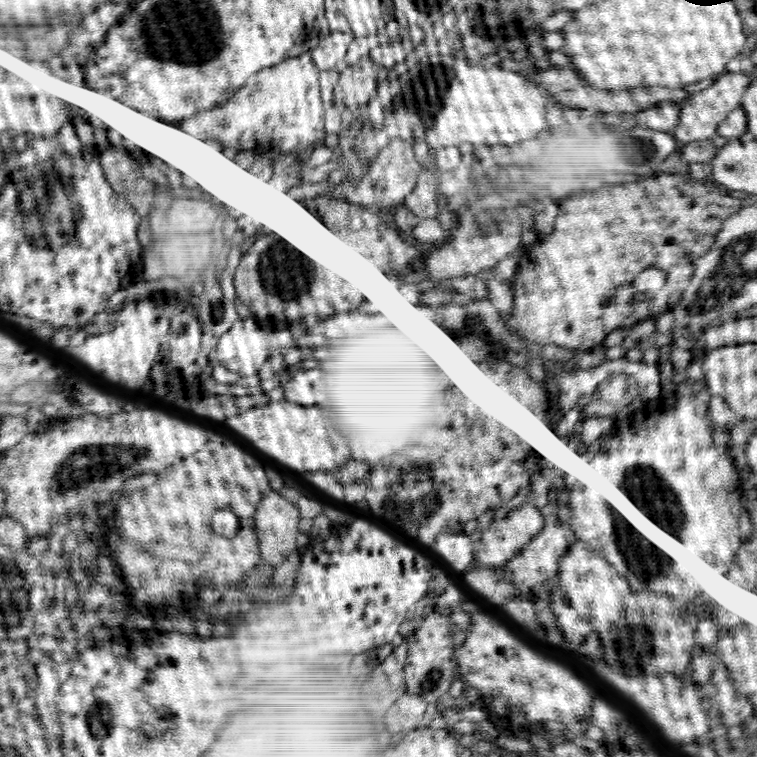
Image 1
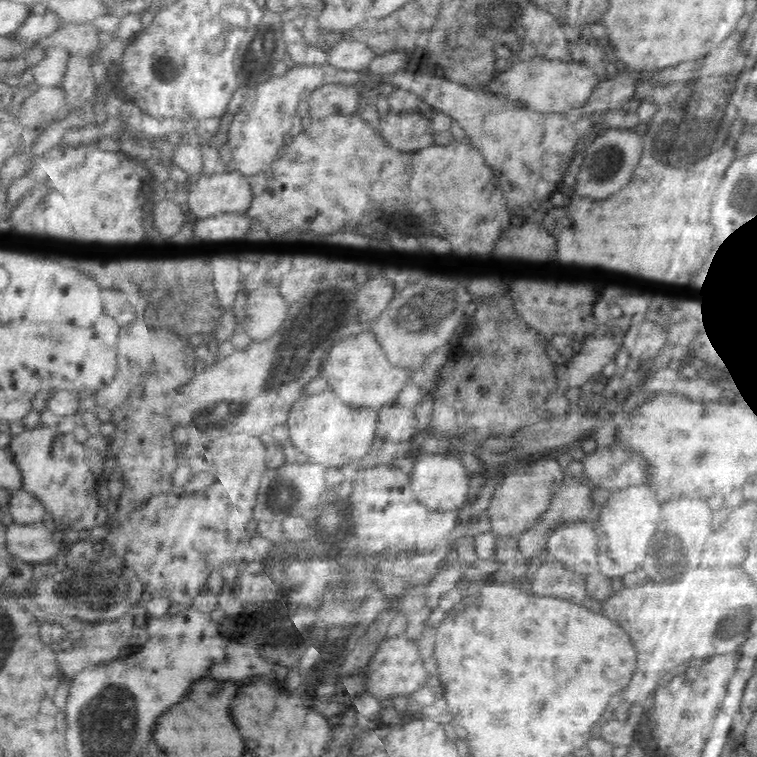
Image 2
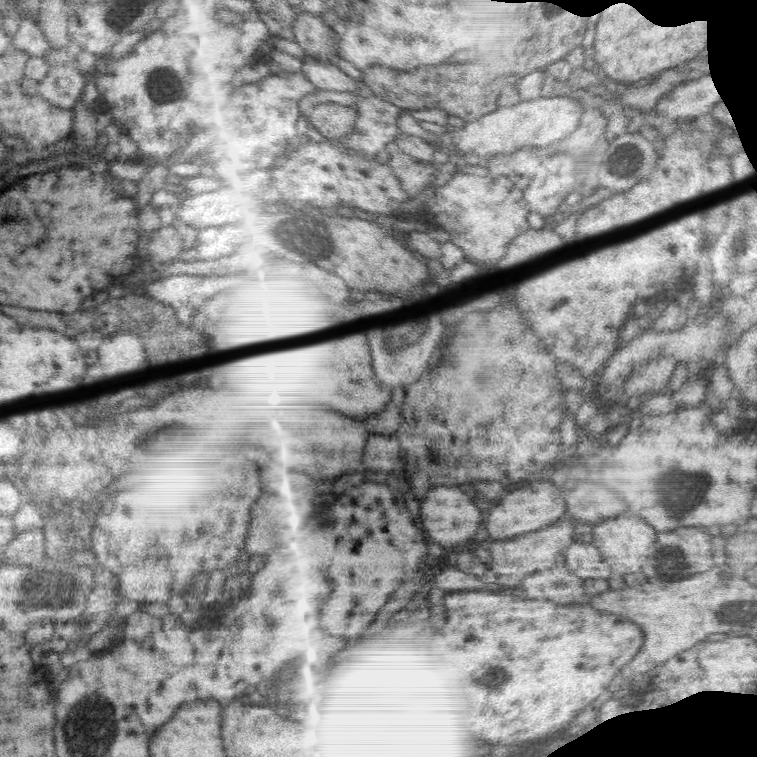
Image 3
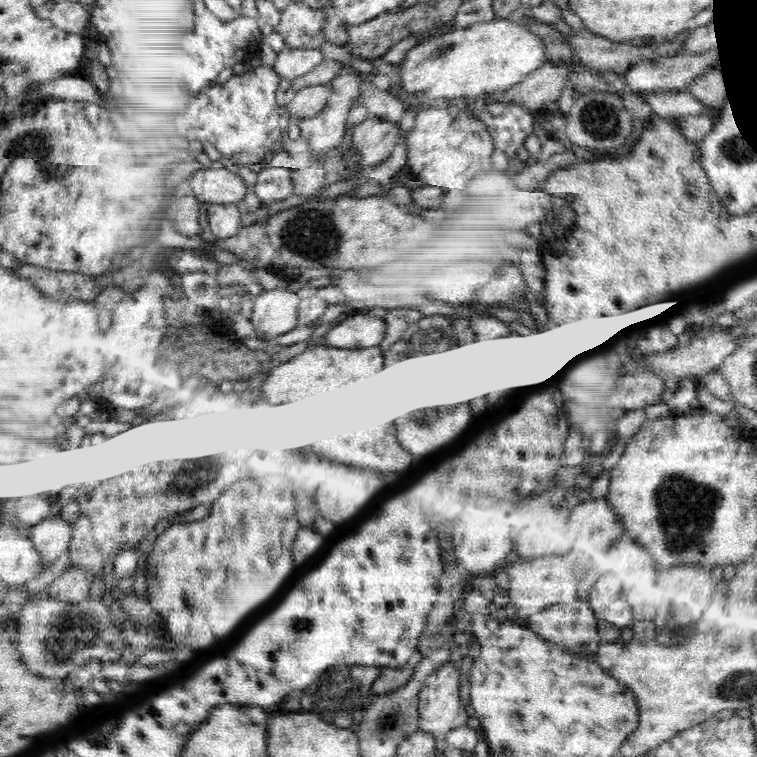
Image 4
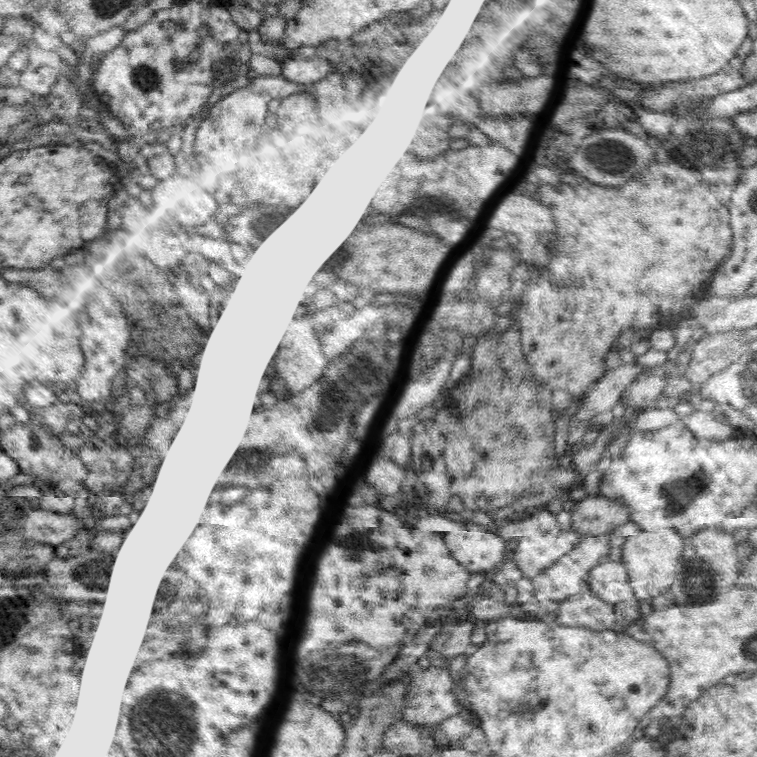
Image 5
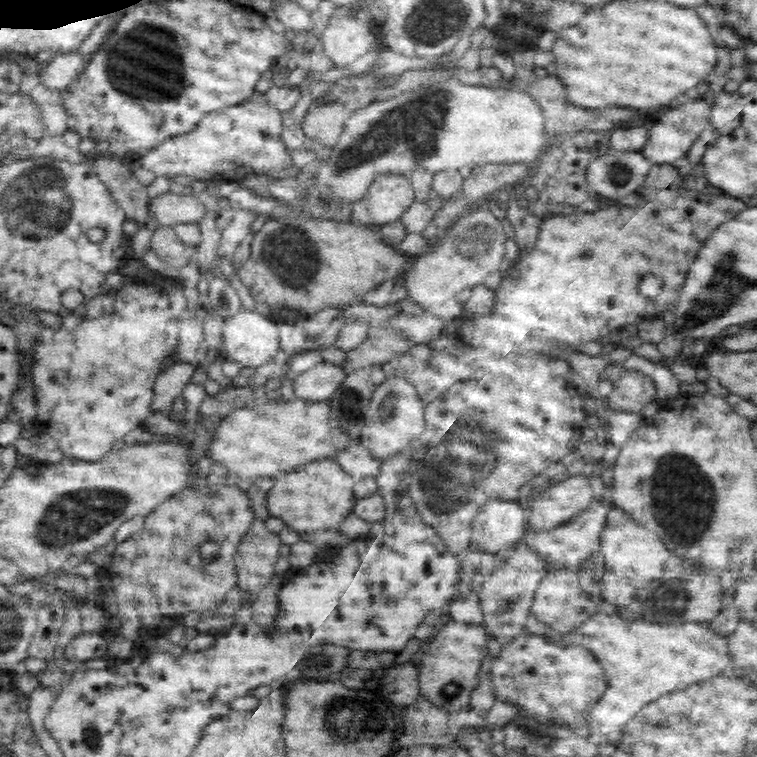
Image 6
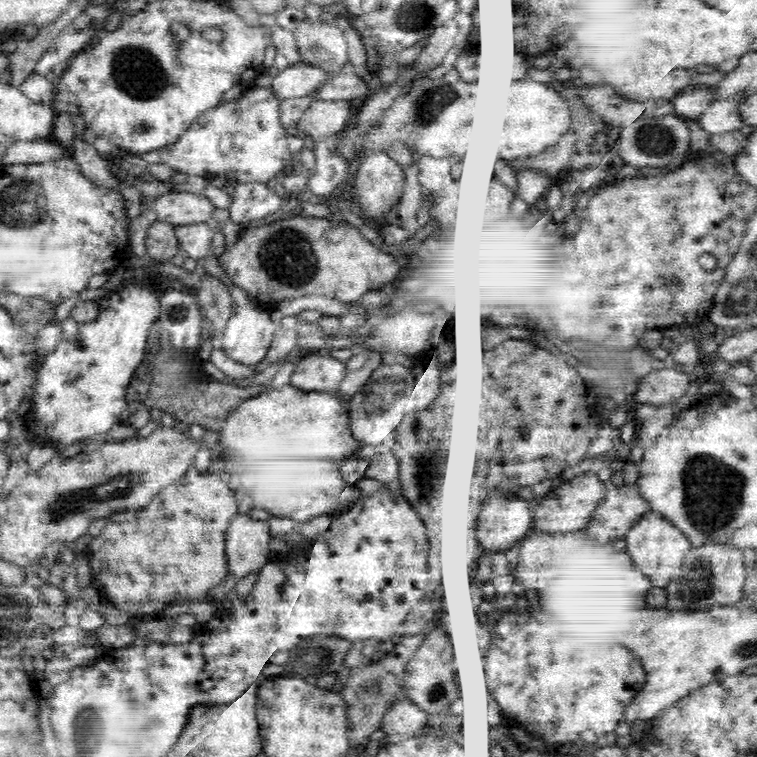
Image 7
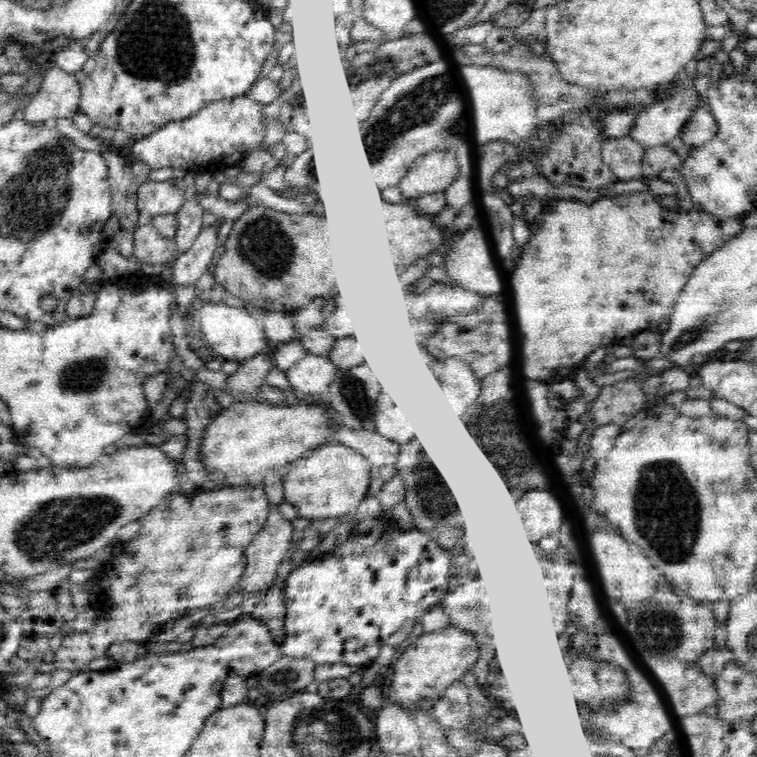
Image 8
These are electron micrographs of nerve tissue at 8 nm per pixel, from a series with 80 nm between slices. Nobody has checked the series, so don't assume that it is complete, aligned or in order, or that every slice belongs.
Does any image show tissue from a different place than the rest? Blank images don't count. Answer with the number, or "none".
none

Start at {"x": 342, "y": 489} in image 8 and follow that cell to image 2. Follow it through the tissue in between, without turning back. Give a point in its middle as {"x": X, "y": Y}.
{"x": 328, "y": 431}

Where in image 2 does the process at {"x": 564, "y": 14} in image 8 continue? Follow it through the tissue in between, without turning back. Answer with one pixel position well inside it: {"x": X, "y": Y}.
{"x": 664, "y": 13}

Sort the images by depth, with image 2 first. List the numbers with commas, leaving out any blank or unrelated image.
2, 5, 3, 4, 7, 1, 6, 8

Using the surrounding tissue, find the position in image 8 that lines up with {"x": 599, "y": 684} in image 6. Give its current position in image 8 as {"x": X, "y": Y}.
{"x": 635, "y": 697}

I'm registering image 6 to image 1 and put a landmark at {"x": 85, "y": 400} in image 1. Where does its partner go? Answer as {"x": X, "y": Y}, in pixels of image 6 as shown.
{"x": 66, "y": 441}

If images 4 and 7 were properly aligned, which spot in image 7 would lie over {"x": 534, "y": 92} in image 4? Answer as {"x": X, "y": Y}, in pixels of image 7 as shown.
{"x": 564, "y": 149}

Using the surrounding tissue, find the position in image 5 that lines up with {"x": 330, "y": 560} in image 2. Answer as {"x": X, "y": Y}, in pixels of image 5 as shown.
{"x": 354, "y": 591}

